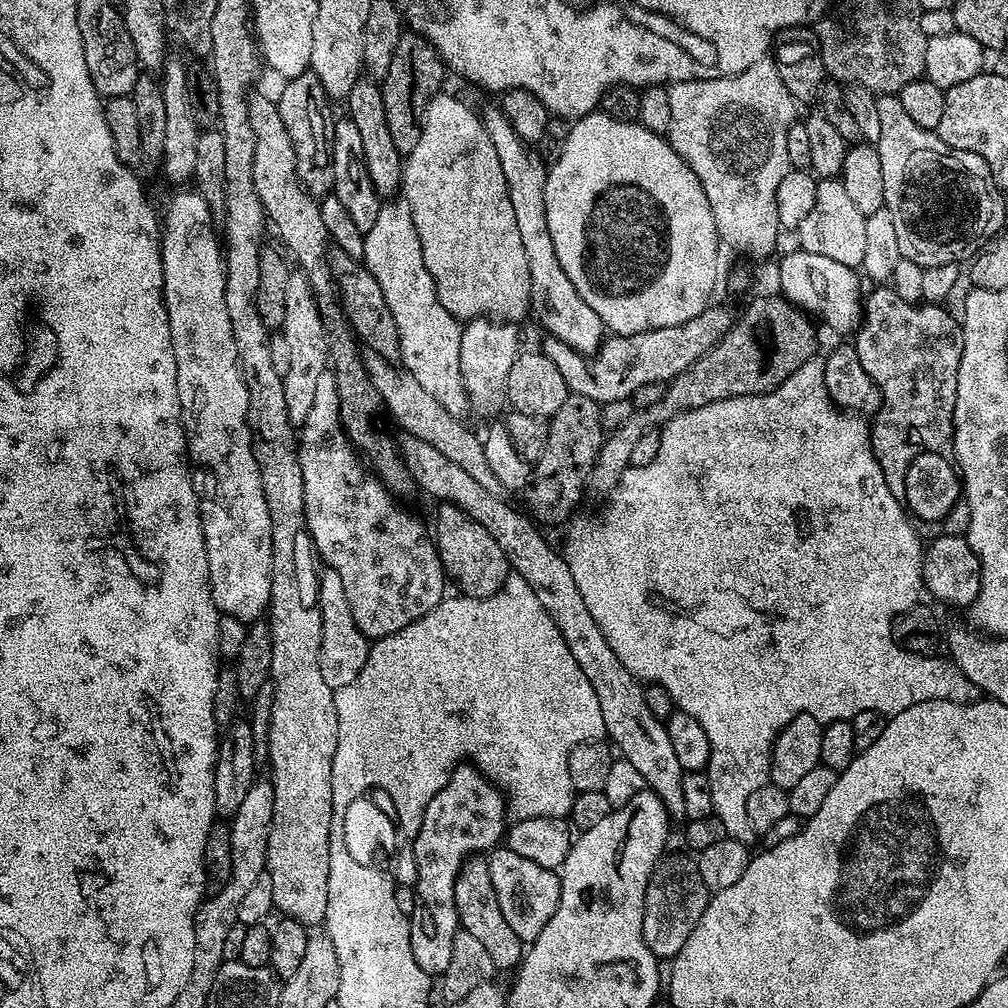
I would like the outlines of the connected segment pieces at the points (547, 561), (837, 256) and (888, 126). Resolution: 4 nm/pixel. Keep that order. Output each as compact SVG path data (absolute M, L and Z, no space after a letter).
M405 435L403 439L404 465L412 475L413 485L429 492L436 502L458 506L463 512L468 512L470 518L490 530L494 542L498 542L498 546L502 546L508 556L511 571L526 578L530 590L534 590L538 602L542 602L542 610L550 614L554 626L558 626L558 634L566 638L566 646L570 646L574 662L578 662L582 674L590 682L590 686L594 686L594 694L598 694L598 706L602 706L602 722L606 722L606 736L614 745L615 751L628 760L630 766L635 766L638 774L642 774L645 785L658 794L658 798L662 798L669 817L683 817L686 810L685 799L682 798L682 778L685 771L674 755L668 725L650 714L650 709L646 706L645 685L634 674L630 674L630 670L626 670L626 666L618 662L618 654L610 650L610 642L606 642L598 622L594 622L594 614L586 610L586 602L582 594L578 594L574 574L570 574L570 566L563 555L548 545L547 538L539 532L541 529L523 511L515 512L504 496L490 494L490 490L474 482L474 478L470 478L470 474L466 474L462 466L450 462L446 454L438 454L438 450L430 446L430 442L422 442L409 435Z
M824 178L818 183L818 195L808 217L800 223L799 247L810 254L822 254L825 258L834 258L842 266L859 269L866 258L866 222L862 210L857 210L854 202L846 194L843 179Z
M877 95L880 137L874 142L878 158L882 158L884 207L894 214L894 235L898 237L901 257L916 263L922 269L964 262L976 255L993 239L1004 224L1005 193L996 185L990 166L978 154L954 150L942 142L931 128L918 126L902 110L899 95Z

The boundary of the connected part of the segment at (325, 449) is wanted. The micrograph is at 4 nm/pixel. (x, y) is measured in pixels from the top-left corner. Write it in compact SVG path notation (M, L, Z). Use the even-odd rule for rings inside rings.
M325 370L318 378L314 406L310 414L306 414L306 422L298 428L298 447L304 513L308 532L312 536L312 547L327 567L338 570L342 586L346 589L346 598L350 602L350 614L354 614L354 622L358 622L358 630L362 630L362 634L369 638L389 636L434 610L434 606L438 606L438 602L446 596L446 577L435 539L429 529L428 532L424 529L418 517L411 516L406 509L395 504L397 501L393 493L365 467L356 449L348 441L348 435L340 424L336 375L330 370Z

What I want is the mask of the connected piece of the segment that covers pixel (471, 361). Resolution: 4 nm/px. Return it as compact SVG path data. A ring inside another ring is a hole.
M491 318L469 320L462 327L462 382L466 386L468 403L473 413L480 416L496 416L505 411L508 395L510 366L520 357L520 332L515 323Z

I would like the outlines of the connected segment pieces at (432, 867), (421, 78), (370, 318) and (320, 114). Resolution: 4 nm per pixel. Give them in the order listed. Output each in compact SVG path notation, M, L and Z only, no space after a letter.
M465 762L460 767L455 768L450 774L450 778L446 782L446 786L442 786L442 790L438 790L438 794L434 794L434 798L430 798L430 806L426 806L426 810L422 814L422 826L418 830L416 836L411 837L410 847L414 854L414 862L416 863L416 883L414 891L416 893L412 896L412 912L410 908L410 915L408 916L408 925L410 926L410 950L414 954L414 962L418 962L418 966L422 966L422 970L429 976L429 978L439 978L443 976L446 966L450 966L450 954L454 951L454 934L461 931L460 919L456 913L454 906L454 882L460 873L460 867L464 864L466 858L473 854L484 854L489 850L497 847L505 839L506 836L506 797L487 776L483 776L476 767L471 763Z
M408 30L400 37L398 46L394 46L394 58L390 61L390 70L386 70L382 81L382 102L386 102L386 122L390 125L390 135L394 141L394 146L402 154L410 153L414 146L418 146L418 138L422 138L422 109L428 105L428 101L441 91L440 83L446 77L444 61L434 50L434 46L424 36L419 36L417 32Z
M333 247L328 253L328 265L332 271L332 279L336 282L336 291L340 293L340 304L344 307L344 317L348 325L356 333L357 339L371 353L386 358L393 362L400 359L400 343L398 342L398 330L394 326L394 316L390 314L390 306L386 306L386 294L382 294L382 286L378 286L378 278L370 274L370 270L364 263L358 262L357 257L346 254L346 250Z
M311 70L291 77L285 84L288 85L281 90L280 96L275 97L275 101L278 106L278 114L282 114L282 122L290 133L290 142L294 142L294 162L298 166L300 186L305 188L311 196L323 198L331 193L332 183L334 182L332 149L330 147L330 120L324 117L324 112L320 109L320 103L325 103L326 100L324 87L320 79Z

